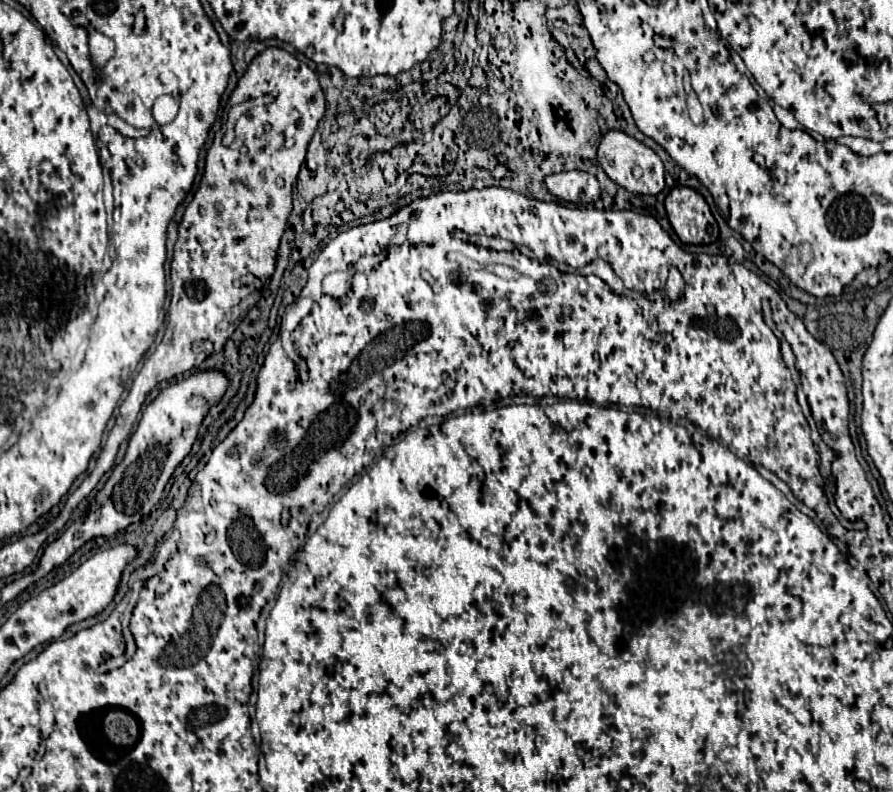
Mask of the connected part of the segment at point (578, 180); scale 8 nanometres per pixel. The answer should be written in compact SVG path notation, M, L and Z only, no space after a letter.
M565 171L545 177L547 189L557 199L575 203L575 205L589 205L595 203L601 195L599 181L583 171Z

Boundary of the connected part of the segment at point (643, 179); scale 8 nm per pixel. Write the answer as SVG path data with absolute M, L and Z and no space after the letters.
M609 131L609 133L605 133L605 137L601 139L599 149L597 149L597 161L599 161L599 165L603 167L603 171L607 173L607 177L611 181L615 181L617 185L625 187L631 193L657 195L665 187L665 179L663 179L665 167L663 167L663 161L655 155L655 151L645 147L635 137L625 135L623 131Z

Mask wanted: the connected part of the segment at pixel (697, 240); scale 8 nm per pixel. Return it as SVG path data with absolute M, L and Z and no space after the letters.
M675 187L665 197L671 227L683 243L707 245L719 237L717 223L707 201L691 187Z

